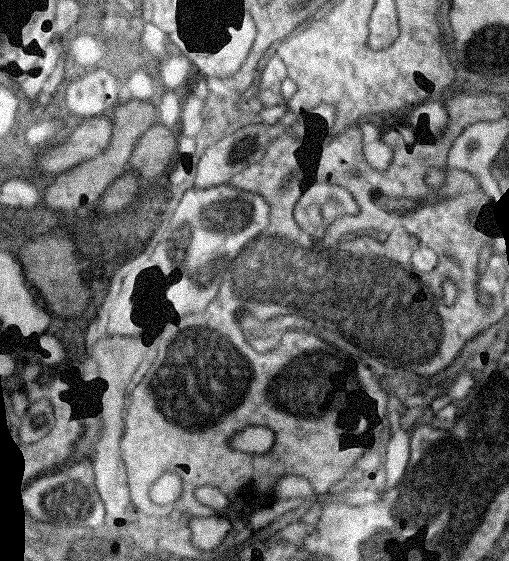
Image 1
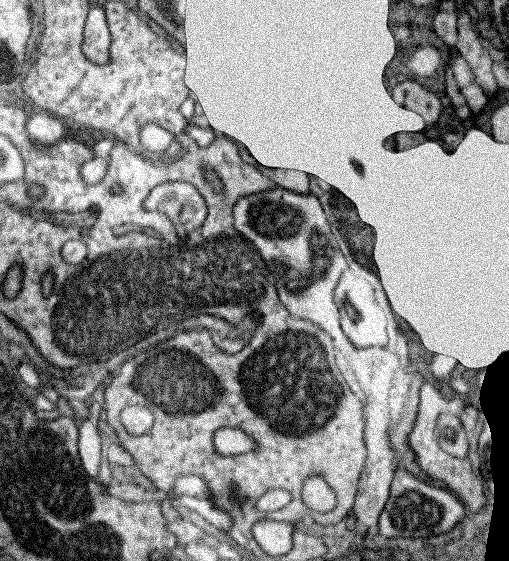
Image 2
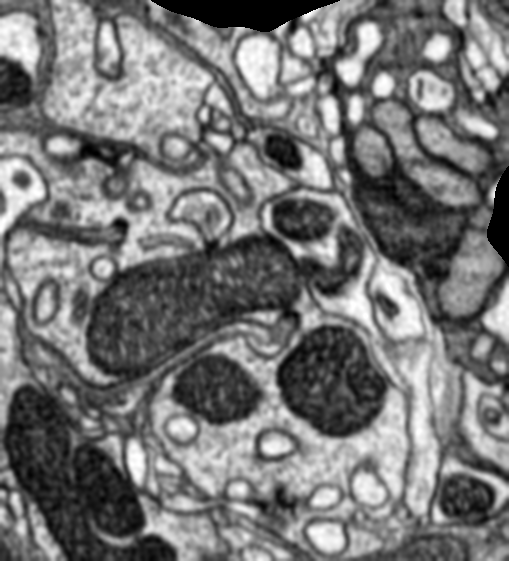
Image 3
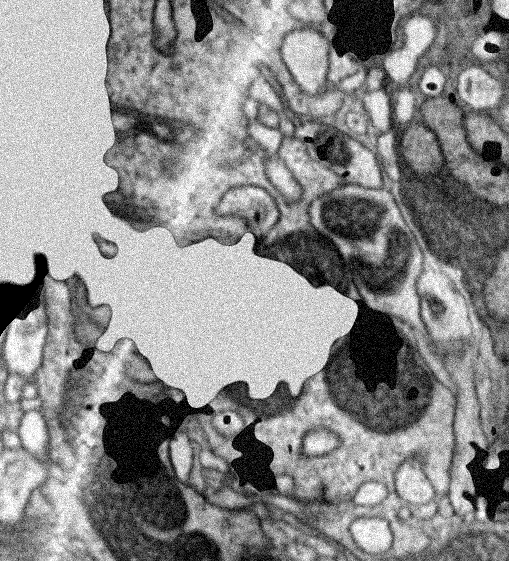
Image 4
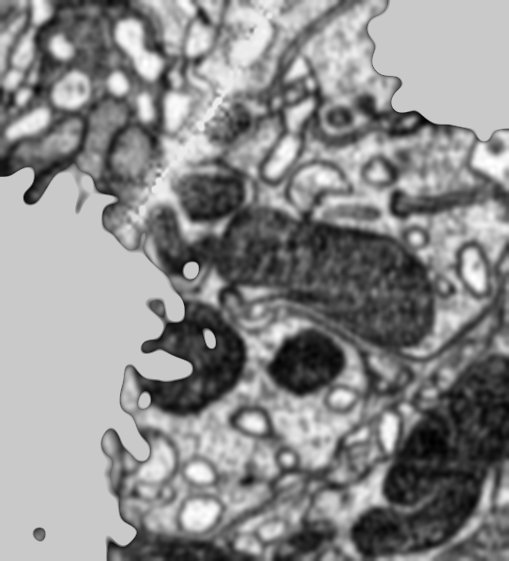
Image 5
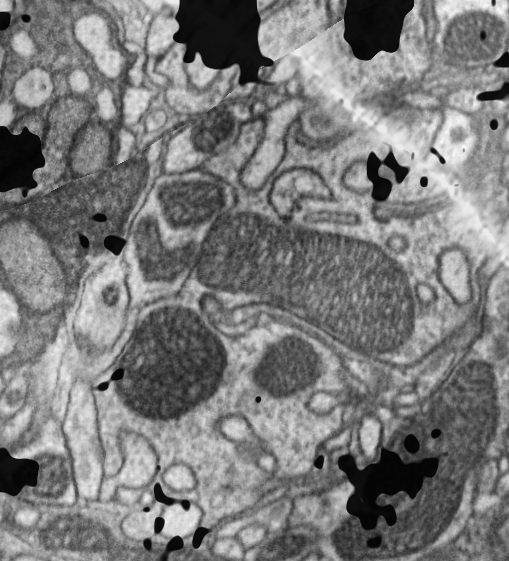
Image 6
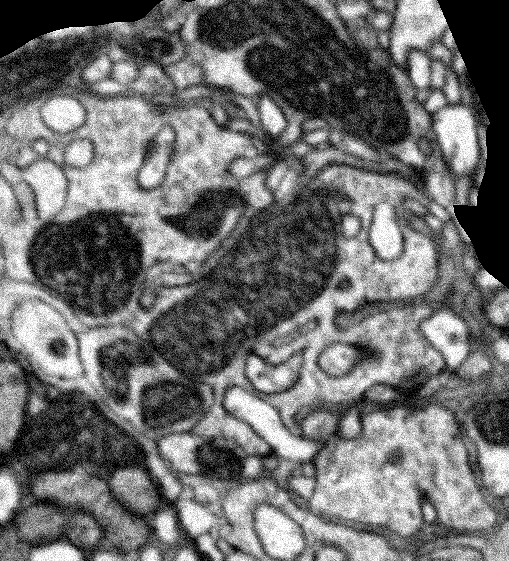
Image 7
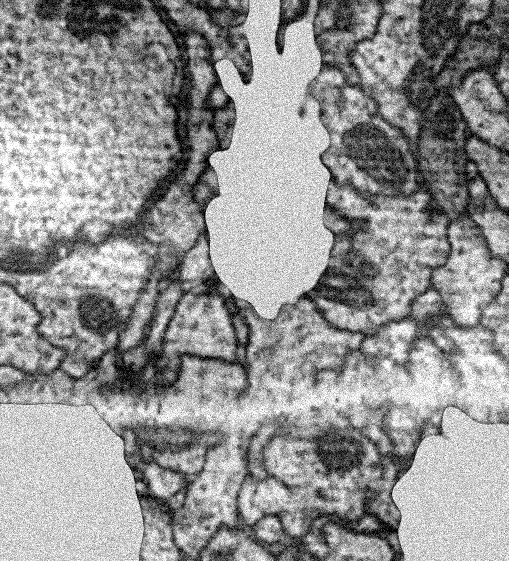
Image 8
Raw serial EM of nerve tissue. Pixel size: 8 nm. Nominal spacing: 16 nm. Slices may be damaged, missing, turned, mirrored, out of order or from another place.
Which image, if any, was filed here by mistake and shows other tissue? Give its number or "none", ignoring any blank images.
8

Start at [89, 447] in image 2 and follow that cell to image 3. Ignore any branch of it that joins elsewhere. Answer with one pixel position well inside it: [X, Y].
[134, 456]

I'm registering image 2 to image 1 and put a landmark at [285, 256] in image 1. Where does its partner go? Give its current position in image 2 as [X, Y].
[213, 255]

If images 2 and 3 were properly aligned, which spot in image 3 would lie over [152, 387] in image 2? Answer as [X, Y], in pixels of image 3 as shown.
[194, 396]

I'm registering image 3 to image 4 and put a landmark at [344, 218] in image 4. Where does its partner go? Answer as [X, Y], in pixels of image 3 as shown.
[297, 221]

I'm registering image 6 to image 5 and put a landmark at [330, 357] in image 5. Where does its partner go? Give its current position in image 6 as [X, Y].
[310, 362]

